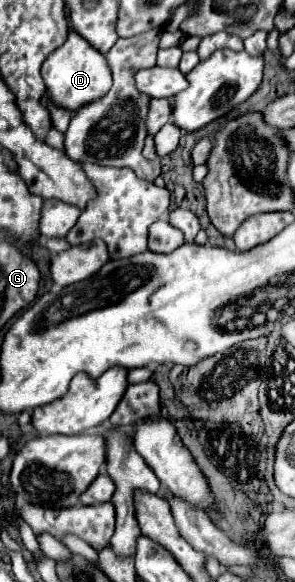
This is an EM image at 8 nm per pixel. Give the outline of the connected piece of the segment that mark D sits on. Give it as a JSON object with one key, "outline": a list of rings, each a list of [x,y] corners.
{"outline":[[[70,31],[64,45],[60,45],[60,49],[54,49],[44,59],[42,79],[46,83],[52,101],[70,111],[76,111],[80,105],[100,99],[112,87],[112,73],[108,69],[106,55],[88,45],[88,41],[84,41],[84,37],[80,37],[76,31]]]}

